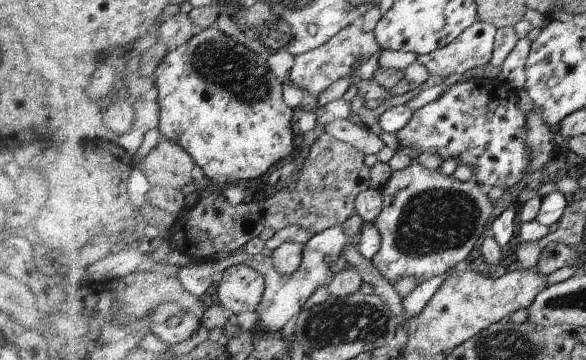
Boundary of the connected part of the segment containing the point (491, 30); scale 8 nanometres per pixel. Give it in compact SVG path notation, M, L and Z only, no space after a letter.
M477 21L457 40L436 52L421 54L416 57L416 62L434 77L467 73L493 58L496 29L494 25Z

